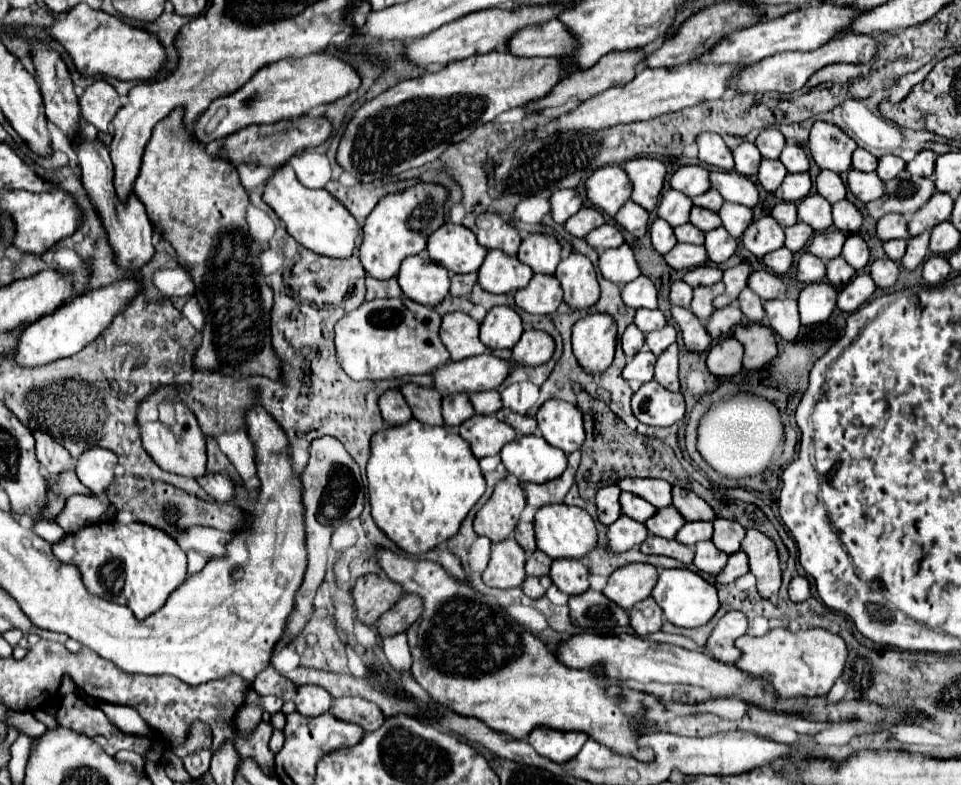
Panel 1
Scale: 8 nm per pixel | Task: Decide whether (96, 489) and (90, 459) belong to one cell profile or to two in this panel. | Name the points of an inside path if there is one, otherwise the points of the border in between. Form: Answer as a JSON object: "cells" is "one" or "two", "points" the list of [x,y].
{"cells":"one","points":[[96,474]]}

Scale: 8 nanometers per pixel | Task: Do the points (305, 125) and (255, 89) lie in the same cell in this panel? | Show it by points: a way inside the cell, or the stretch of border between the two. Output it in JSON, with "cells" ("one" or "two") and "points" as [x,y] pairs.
{"cells":"two","points":[[225,139],[234,134],[234,132],[254,124],[273,124],[280,120],[291,120],[303,116]]}

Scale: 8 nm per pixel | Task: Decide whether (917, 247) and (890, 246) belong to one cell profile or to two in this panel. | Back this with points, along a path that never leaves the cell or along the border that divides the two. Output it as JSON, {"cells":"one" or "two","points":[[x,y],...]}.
{"cells":"two","points":[[900,264],[907,250],[907,240]]}

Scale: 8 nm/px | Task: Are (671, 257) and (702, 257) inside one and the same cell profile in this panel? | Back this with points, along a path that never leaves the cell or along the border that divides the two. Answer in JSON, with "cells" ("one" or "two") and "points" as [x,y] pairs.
{"cells":"one","points":[[672,259]]}

